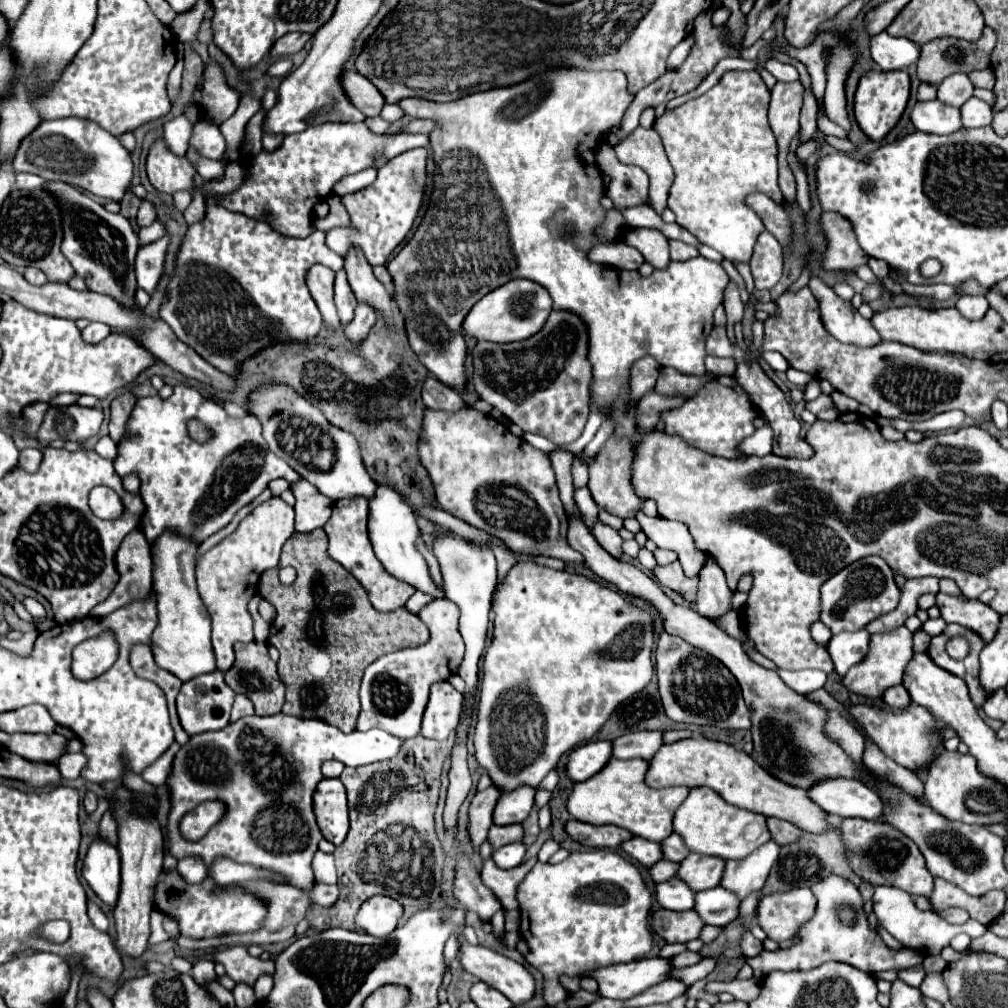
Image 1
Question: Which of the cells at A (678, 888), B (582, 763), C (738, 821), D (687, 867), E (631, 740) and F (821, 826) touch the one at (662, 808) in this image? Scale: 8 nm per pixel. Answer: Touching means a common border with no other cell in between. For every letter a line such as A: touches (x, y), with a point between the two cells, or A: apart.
A: apart
B: touches (595, 774)
C: touches (677, 809)
D: apart
E: touches (632, 758)
F: touches (663, 787)

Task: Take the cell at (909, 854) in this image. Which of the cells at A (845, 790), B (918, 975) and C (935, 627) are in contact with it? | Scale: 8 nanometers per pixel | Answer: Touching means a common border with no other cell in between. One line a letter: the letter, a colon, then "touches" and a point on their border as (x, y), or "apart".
A: touches (859, 818)
B: apart
C: apart

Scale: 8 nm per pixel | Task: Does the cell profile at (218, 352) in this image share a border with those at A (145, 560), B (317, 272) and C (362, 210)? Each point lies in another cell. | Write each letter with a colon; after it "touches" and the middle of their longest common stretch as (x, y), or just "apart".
A: apart
B: touches (309, 289)
C: touches (331, 248)

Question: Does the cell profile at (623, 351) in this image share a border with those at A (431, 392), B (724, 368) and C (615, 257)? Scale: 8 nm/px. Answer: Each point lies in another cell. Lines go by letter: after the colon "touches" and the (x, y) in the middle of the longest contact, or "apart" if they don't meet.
A: touches (448, 386)
B: touches (704, 363)
C: touches (604, 264)

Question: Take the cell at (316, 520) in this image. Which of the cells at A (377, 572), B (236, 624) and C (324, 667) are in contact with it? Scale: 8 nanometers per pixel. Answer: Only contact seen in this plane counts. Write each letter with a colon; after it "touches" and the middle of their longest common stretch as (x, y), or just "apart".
A: touches (330, 515)
B: touches (294, 518)
C: touches (309, 531)

